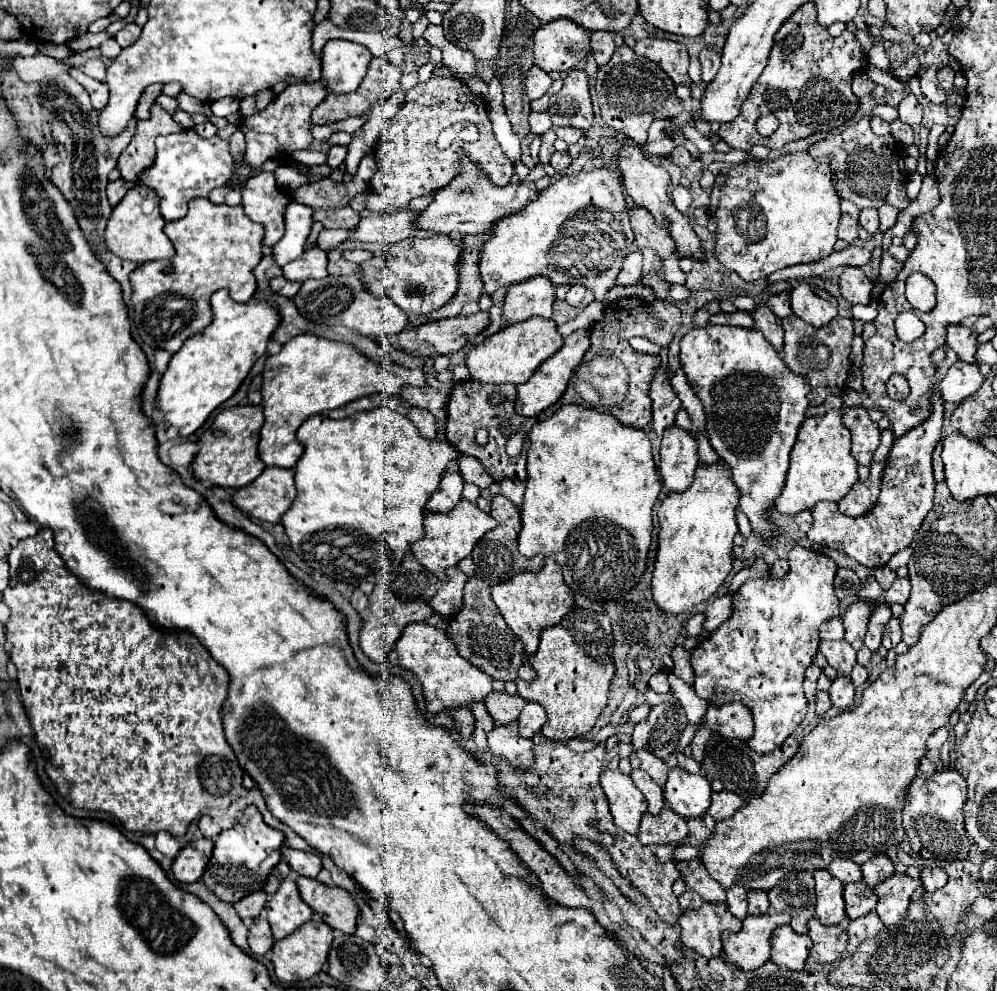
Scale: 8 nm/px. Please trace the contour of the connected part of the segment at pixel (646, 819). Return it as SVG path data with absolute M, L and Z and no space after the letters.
M663 807L657 817L653 817L651 813L643 815L639 839L643 845L667 845L683 841L687 833L687 821L683 817L677 817L677 813L673 813L669 807Z

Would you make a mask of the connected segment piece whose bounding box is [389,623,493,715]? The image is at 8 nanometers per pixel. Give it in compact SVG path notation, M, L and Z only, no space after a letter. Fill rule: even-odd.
M411 623L405 627L395 649L389 653L391 665L411 671L423 687L427 713L441 713L455 707L469 707L473 701L483 701L493 691L493 679L465 661L445 631L427 623Z

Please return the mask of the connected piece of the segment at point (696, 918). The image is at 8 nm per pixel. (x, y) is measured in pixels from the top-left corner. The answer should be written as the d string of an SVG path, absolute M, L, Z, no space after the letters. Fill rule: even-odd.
M703 903L701 909L687 909L679 915L679 927L681 927L681 941L685 947L701 953L703 957L717 957L721 955L721 933L723 933L722 921L728 921L723 915L729 915L726 904Z

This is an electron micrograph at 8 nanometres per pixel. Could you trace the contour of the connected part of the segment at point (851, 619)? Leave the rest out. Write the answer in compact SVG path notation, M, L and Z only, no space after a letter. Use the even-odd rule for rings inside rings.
M853 603L845 615L843 615L843 627L845 627L845 641L859 651L863 647L863 637L867 633L867 619L871 613L873 603Z

